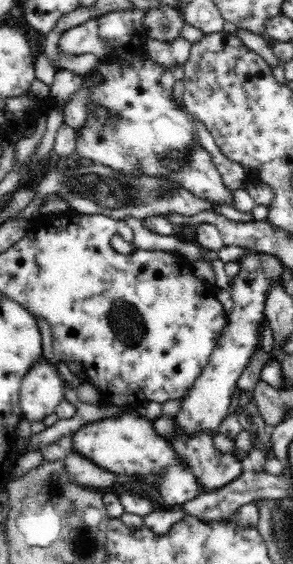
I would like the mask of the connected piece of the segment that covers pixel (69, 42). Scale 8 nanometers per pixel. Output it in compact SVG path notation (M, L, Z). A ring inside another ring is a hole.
M100 16L85 24L73 27L62 35L61 48L64 56L95 53L100 61L105 60L111 51L111 44L99 34Z

